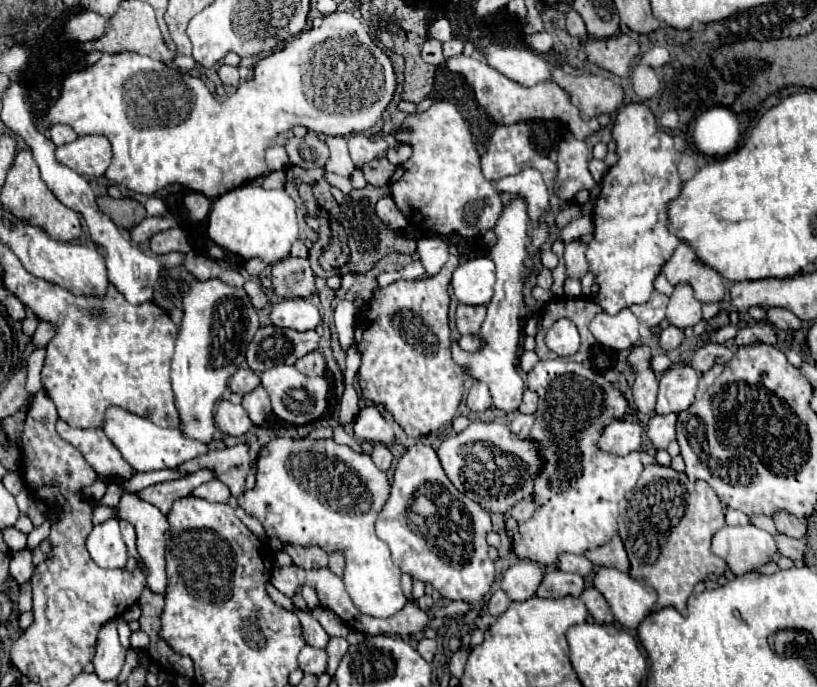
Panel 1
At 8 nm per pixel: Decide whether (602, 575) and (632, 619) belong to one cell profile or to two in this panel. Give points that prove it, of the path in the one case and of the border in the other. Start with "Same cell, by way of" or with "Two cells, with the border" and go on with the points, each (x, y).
Same cell, by way of (625, 618)

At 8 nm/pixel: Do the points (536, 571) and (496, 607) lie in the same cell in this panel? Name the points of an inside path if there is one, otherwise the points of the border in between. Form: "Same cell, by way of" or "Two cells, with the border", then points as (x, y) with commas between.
Two cells, with the border (497, 587), (499, 589), (502, 589), (508, 595), (508, 598), (510, 598), (510, 600), (513, 601)

